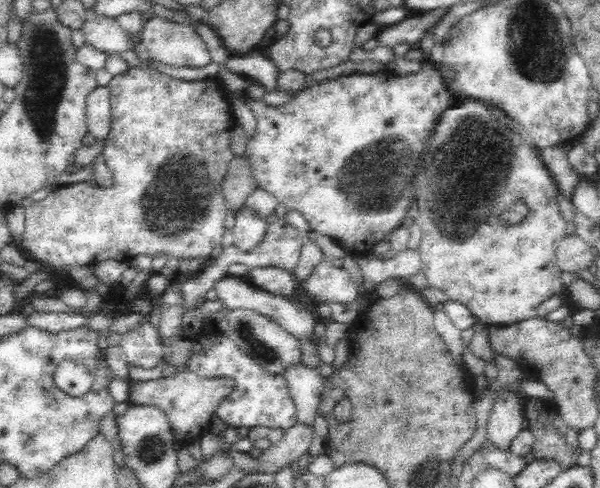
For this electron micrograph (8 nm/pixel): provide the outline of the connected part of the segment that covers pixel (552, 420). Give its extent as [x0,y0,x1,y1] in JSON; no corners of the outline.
[525,398,582,469]

